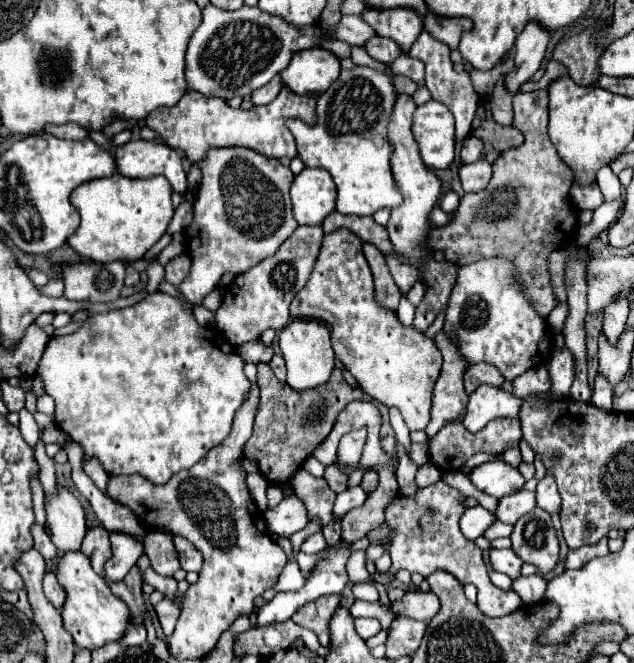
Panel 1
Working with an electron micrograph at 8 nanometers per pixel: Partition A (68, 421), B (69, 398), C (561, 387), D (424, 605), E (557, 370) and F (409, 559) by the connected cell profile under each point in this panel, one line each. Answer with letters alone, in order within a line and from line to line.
A B
C E
D
F

